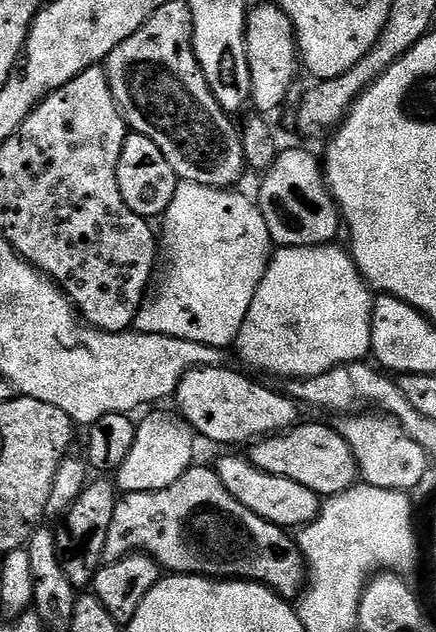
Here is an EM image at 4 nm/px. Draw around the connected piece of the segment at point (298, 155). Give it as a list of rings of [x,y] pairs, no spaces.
[[[283,148],[276,159],[276,163],[263,174],[258,204],[268,226],[268,233],[272,242],[279,248],[292,246],[316,246],[331,244],[337,240],[337,233],[342,227],[340,214],[333,197],[326,186],[325,174],[321,162],[304,149]]]

